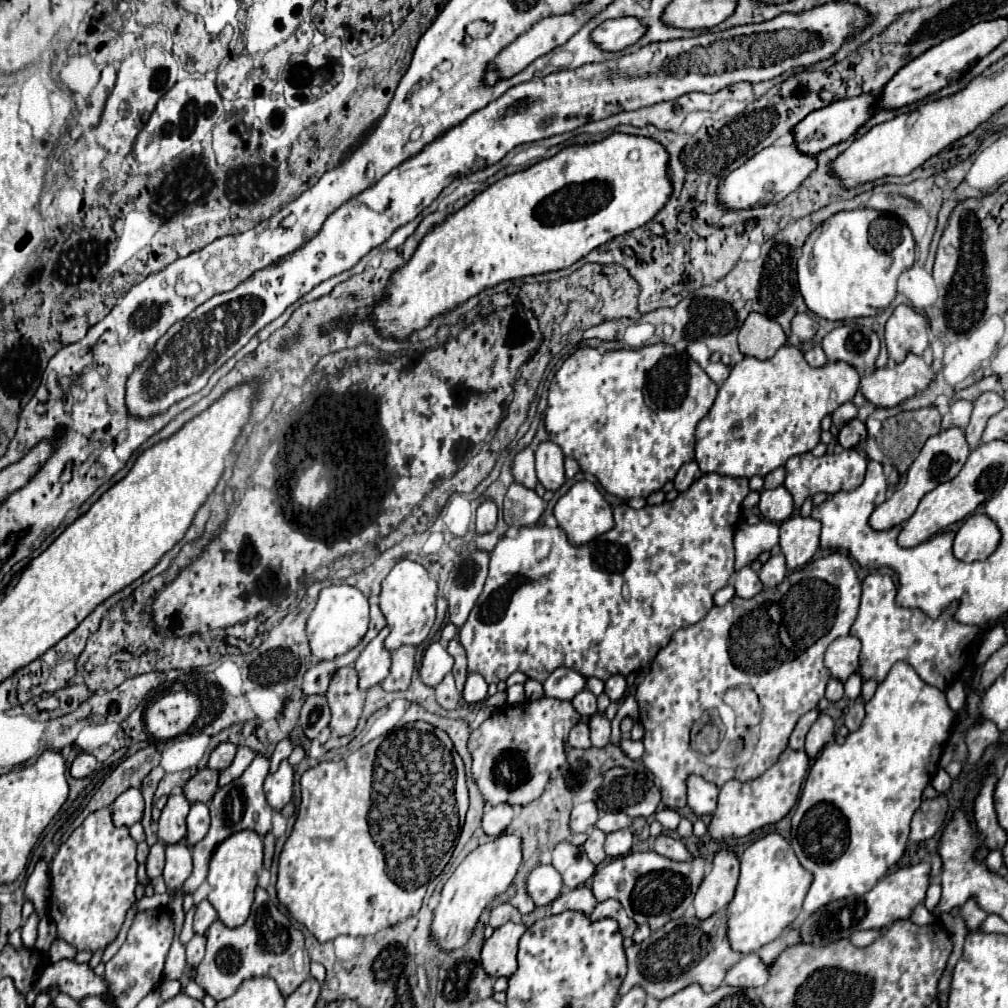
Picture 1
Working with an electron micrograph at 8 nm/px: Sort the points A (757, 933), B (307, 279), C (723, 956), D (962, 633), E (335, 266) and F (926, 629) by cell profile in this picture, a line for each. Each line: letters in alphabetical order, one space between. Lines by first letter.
A
B E
C
D F

